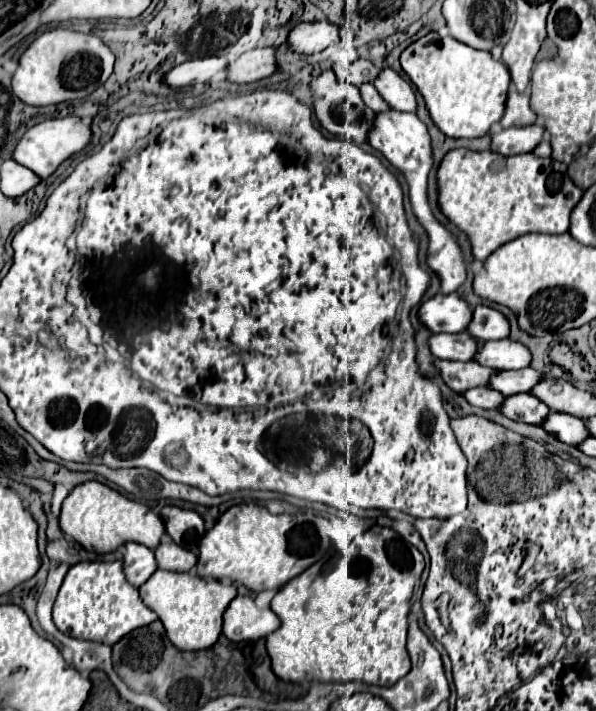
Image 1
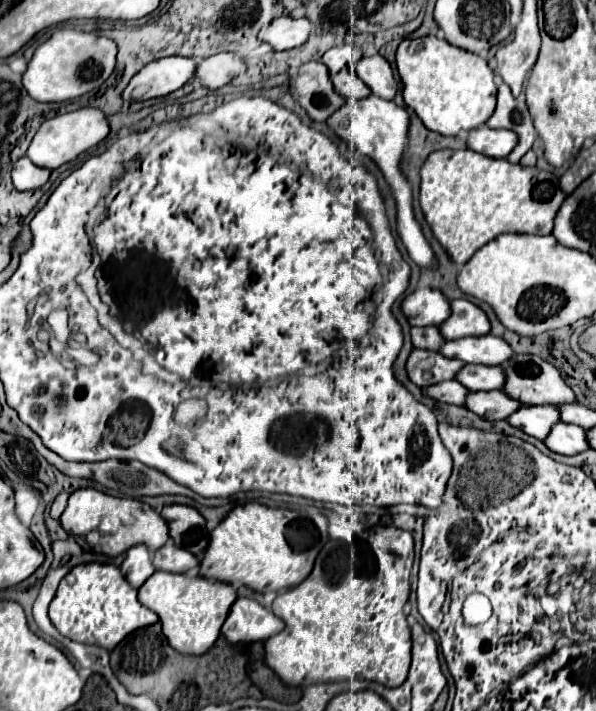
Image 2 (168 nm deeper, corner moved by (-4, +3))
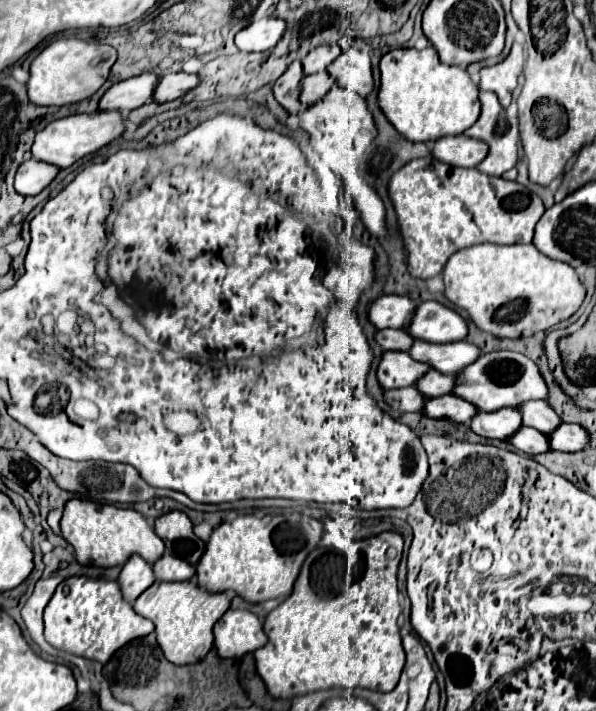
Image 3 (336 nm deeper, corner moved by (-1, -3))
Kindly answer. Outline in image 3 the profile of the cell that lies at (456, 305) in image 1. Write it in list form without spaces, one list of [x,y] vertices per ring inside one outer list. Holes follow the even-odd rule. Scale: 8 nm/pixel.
[[[382,296],[368,308],[368,318],[376,328],[404,328],[418,306],[410,296]]]

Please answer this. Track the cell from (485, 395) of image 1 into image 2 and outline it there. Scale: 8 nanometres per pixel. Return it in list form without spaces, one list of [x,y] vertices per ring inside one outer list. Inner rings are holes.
[[[445,380],[445,382],[437,382],[433,386],[423,388],[423,394],[437,400],[437,402],[445,402],[445,404],[461,404],[465,400],[465,386],[461,386],[455,380]]]

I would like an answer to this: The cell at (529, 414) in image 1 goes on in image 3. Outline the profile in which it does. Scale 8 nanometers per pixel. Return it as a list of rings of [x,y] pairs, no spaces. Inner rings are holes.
[[[446,394],[430,398],[424,406],[424,414],[430,418],[448,418],[458,424],[468,424],[470,416],[478,414],[478,408],[474,408],[474,404],[466,404],[466,400],[458,400],[454,394]]]

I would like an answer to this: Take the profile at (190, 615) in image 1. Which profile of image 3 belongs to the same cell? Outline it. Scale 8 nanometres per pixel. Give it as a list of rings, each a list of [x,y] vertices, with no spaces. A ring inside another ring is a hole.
[[[154,582],[146,592],[134,602],[134,610],[152,620],[156,626],[156,638],[164,656],[172,664],[196,664],[214,646],[214,624],[230,608],[230,596],[218,592],[206,592],[200,586],[188,582]]]

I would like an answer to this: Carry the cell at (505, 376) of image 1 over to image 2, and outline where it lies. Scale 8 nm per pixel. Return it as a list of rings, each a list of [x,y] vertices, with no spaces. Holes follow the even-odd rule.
[[[465,364],[455,374],[455,380],[473,392],[497,390],[497,388],[501,388],[501,382],[505,382],[505,374],[501,374],[499,366],[469,366],[469,364]]]

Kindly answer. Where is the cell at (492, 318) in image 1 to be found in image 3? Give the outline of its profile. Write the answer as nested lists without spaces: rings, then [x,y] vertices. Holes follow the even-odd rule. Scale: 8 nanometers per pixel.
[[[422,302],[416,308],[408,332],[418,340],[446,344],[464,340],[468,336],[468,324],[458,312],[440,302]]]

